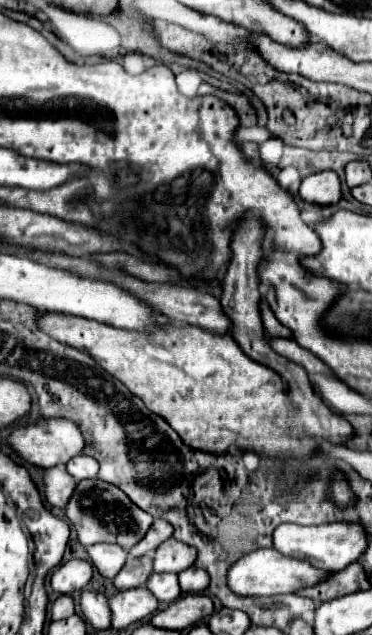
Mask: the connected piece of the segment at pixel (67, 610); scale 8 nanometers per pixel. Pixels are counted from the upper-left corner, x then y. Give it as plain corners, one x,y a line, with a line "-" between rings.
60,595
54,603
52,603
52,619
66,619
74,613
74,601
68,595

